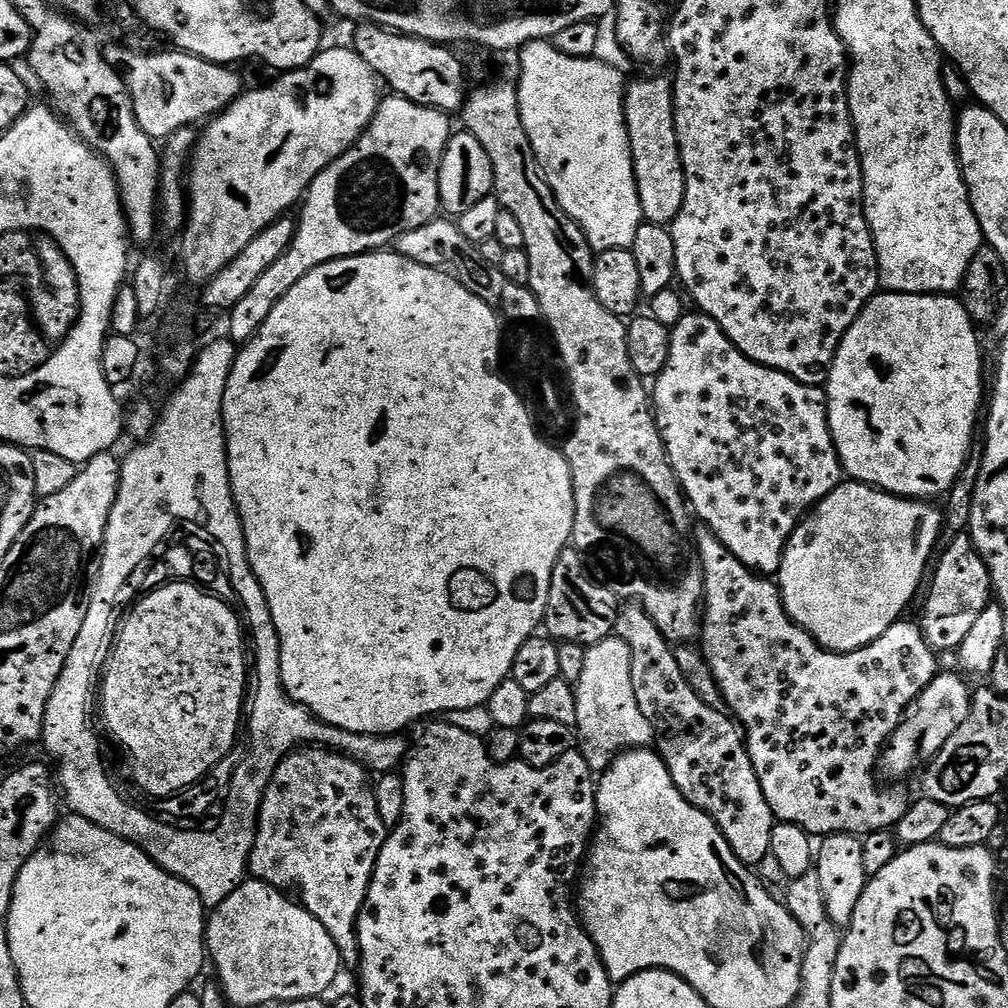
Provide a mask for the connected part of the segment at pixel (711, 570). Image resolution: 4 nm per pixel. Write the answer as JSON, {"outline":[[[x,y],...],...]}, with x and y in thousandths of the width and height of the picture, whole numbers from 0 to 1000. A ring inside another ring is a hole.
{"outline":[[[694,522],[689,525],[688,539],[690,541],[690,551],[694,553],[694,563],[698,567],[698,597],[696,600],[696,614],[694,616],[694,630],[692,632],[693,646],[697,647],[700,657],[704,661],[704,665],[708,669],[708,673],[712,679],[712,685],[718,693],[721,705],[728,711],[731,719],[736,723],[737,729],[740,731],[740,741],[742,744],[742,751],[748,760],[748,768],[752,768],[752,776],[756,780],[756,788],[760,788],[760,796],[764,796],[764,804],[767,811],[775,817],[787,817],[792,819],[797,825],[802,826],[807,831],[816,831],[818,829],[830,829],[832,825],[837,825],[841,829],[858,830],[862,829],[864,825],[879,825],[888,822],[890,815],[895,812],[895,808],[899,808],[903,797],[903,790],[896,786],[896,781],[893,780],[877,780],[881,782],[873,782],[874,775],[870,770],[870,762],[873,757],[873,748],[877,745],[880,737],[884,734],[887,724],[893,719],[897,712],[897,706],[905,699],[911,692],[911,688],[915,688],[915,685],[919,685],[919,681],[923,681],[923,677],[931,670],[931,662],[929,663],[930,648],[919,637],[917,632],[917,624],[912,618],[904,619],[901,613],[894,613],[889,618],[884,619],[879,625],[879,629],[875,629],[871,633],[867,633],[867,637],[863,637],[857,643],[852,643],[846,647],[822,647],[814,639],[810,638],[810,634],[804,630],[801,623],[794,622],[782,612],[782,606],[778,603],[778,595],[774,592],[773,582],[765,574],[759,573],[757,570],[751,569],[746,564],[741,563],[736,558],[732,558],[732,554],[728,554],[728,550],[724,550],[724,546],[720,546],[720,542],[709,532],[703,524]]]}

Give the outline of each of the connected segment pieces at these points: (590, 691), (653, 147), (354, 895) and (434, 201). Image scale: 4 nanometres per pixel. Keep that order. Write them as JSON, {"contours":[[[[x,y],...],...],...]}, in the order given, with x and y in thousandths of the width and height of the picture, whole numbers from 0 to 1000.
{"contours":[[[[613,630],[602,631],[581,646],[581,662],[577,673],[569,681],[573,696],[573,716],[569,723],[573,744],[587,761],[588,767],[597,768],[616,746],[629,742],[643,742],[649,731],[641,708],[633,704],[629,681],[625,673],[625,641]]],[[[643,73],[640,79],[622,84],[619,92],[619,120],[623,126],[627,164],[633,196],[640,219],[645,222],[666,223],[681,192],[681,177],[671,136],[671,114],[667,100],[668,80],[659,73]]],[[[298,740],[272,764],[268,780],[260,792],[252,839],[248,843],[246,864],[249,872],[259,873],[279,883],[298,880],[297,896],[302,898],[331,931],[335,946],[342,957],[356,957],[357,936],[353,926],[355,907],[363,895],[375,847],[385,833],[386,822],[375,806],[373,784],[365,775],[367,766],[355,756],[335,745],[313,740]]],[[[385,93],[378,98],[361,134],[312,177],[297,207],[299,210],[294,218],[289,244],[278,253],[276,260],[272,260],[272,264],[268,264],[268,268],[264,268],[264,272],[260,272],[260,276],[256,276],[256,280],[252,280],[252,284],[248,284],[248,292],[244,292],[244,296],[225,311],[225,332],[235,342],[241,343],[253,333],[260,319],[268,315],[268,308],[272,308],[288,284],[300,280],[308,268],[328,258],[384,247],[392,243],[399,232],[407,232],[407,228],[415,228],[415,224],[423,224],[438,213],[435,177],[440,150],[450,131],[444,119],[445,116],[434,107],[412,103],[401,95]]]]}

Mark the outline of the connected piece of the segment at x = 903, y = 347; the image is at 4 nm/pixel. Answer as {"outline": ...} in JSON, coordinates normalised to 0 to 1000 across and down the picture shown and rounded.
{"outline":[[[874,289],[872,292],[865,295],[857,306],[853,310],[853,313],[842,323],[840,331],[833,336],[833,342],[829,348],[829,354],[826,355],[823,364],[819,369],[819,396],[821,399],[821,422],[825,428],[825,437],[829,439],[829,448],[833,452],[833,463],[838,469],[841,468],[846,477],[855,480],[864,480],[866,484],[872,484],[875,488],[883,488],[886,492],[896,492],[898,494],[904,494],[907,496],[915,496],[918,498],[928,497],[928,492],[933,494],[939,493],[940,488],[946,482],[946,478],[950,474],[950,470],[954,466],[954,462],[958,458],[960,448],[964,445],[966,439],[966,434],[964,432],[968,429],[968,412],[973,412],[974,401],[972,405],[972,396],[977,396],[978,393],[978,377],[976,381],[976,365],[972,362],[972,337],[968,334],[970,329],[969,322],[965,321],[964,317],[960,313],[960,309],[957,308],[956,303],[952,301],[951,297],[944,292],[914,292],[912,290],[878,290]]]}

